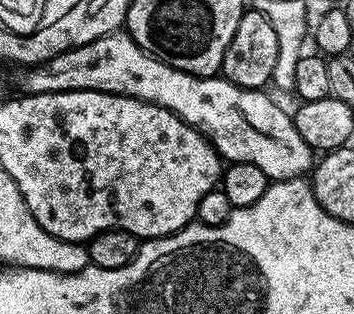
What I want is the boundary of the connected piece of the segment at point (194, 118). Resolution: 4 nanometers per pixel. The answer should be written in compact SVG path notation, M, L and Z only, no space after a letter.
M124 29L107 33L95 41L87 41L87 45L67 49L22 71L25 72L18 77L17 83L22 87L20 90L27 95L60 91L102 91L112 95L130 95L139 101L159 105L178 115L187 125L191 125L199 134L205 136L222 160L229 163L259 165L259 169L263 169L270 181L300 179L306 173L312 172L315 166L315 152L307 145L307 141L303 141L303 137L299 137L299 129L295 129L292 114L288 110L285 112L271 96L264 95L264 90L240 87L224 77L183 73L159 61L154 55L147 54Z

